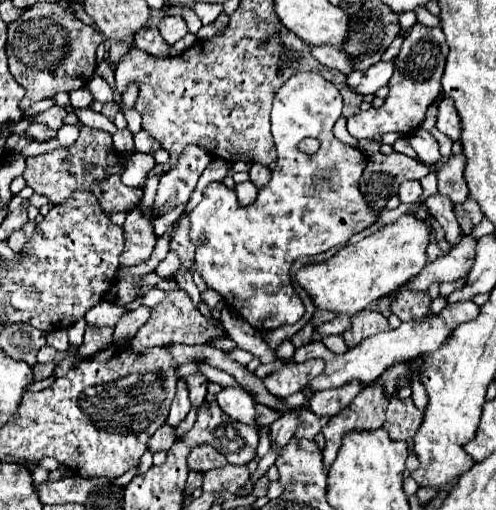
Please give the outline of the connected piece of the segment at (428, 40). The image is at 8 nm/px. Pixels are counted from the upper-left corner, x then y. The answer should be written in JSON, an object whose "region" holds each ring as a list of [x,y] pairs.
{"region":[[[416,22],[406,36],[396,62],[394,62],[394,74],[388,82],[388,98],[380,108],[370,108],[366,112],[358,112],[348,118],[348,132],[354,138],[374,138],[376,134],[386,134],[386,132],[398,132],[402,136],[410,136],[424,120],[424,114],[428,106],[436,100],[440,94],[440,78],[444,72],[448,56],[448,46],[446,38],[440,28],[428,28],[420,22]]]}

